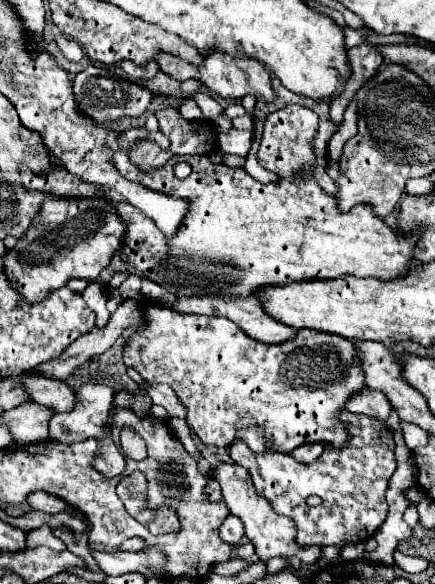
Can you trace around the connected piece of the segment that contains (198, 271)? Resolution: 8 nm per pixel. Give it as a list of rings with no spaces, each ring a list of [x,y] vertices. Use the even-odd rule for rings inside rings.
[[[131,128],[119,134],[119,152],[113,154],[113,162],[127,180],[173,198],[183,198],[189,202],[189,208],[195,206],[195,210],[187,210],[173,238],[163,238],[155,222],[129,206],[115,190],[87,184],[81,178],[69,176],[63,168],[31,172],[27,166],[19,166],[23,188],[57,198],[105,198],[115,206],[117,216],[125,224],[121,258],[175,296],[253,296],[267,286],[331,280],[347,274],[385,280],[401,278],[409,270],[417,238],[395,234],[381,218],[375,218],[371,206],[355,206],[343,214],[337,210],[335,198],[325,194],[313,178],[305,182],[283,178],[281,182],[261,184],[243,168],[213,164],[207,156],[171,156],[159,170],[143,174],[127,156],[133,142],[141,138],[153,138],[163,150],[169,150],[169,138],[161,130],[151,134],[147,128]],[[183,160],[191,164],[193,172],[185,180],[179,180],[173,174],[173,166]]]

